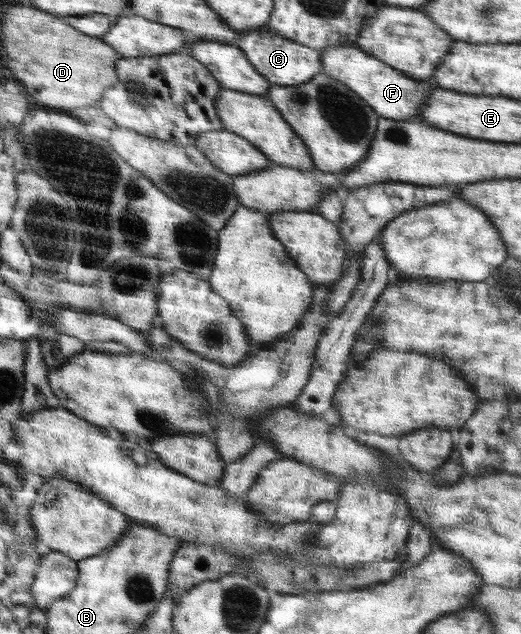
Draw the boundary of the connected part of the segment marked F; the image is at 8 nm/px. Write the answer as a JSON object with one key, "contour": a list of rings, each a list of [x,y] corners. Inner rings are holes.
{"contour":[[[328,46],[321,51],[322,72],[356,92],[380,116],[395,120],[417,120],[428,94],[439,87],[433,78],[415,80],[381,62],[357,46]]]}

